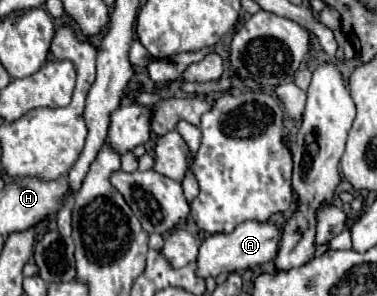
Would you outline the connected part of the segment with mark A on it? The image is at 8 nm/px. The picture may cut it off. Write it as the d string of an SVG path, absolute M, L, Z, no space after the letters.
M248 220L238 224L238 228L234 228L234 232L230 234L212 234L208 236L198 252L198 276L208 278L208 276L218 276L222 272L244 272L248 268L258 268L270 260L274 260L274 256L278 254L280 248L280 238L282 238L282 228L284 224L276 222L276 220L266 220L266 222L256 222L256 220Z

